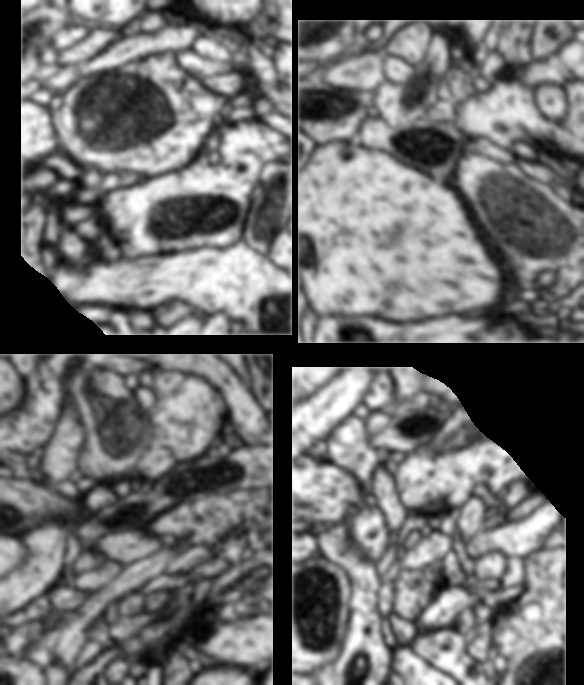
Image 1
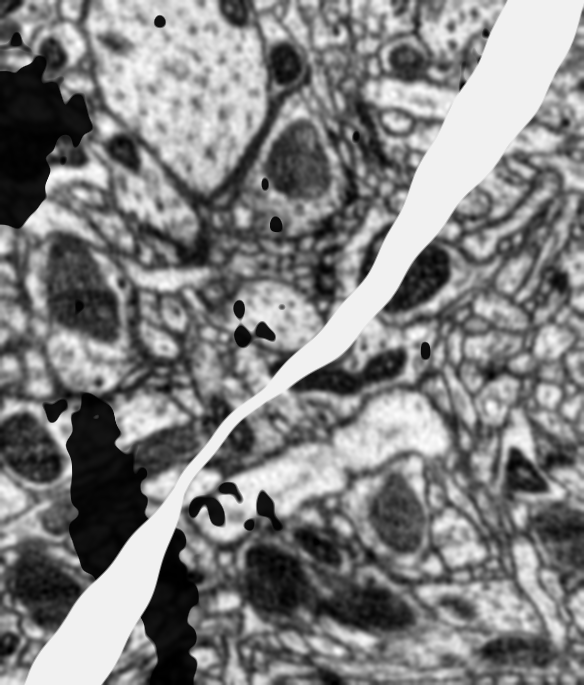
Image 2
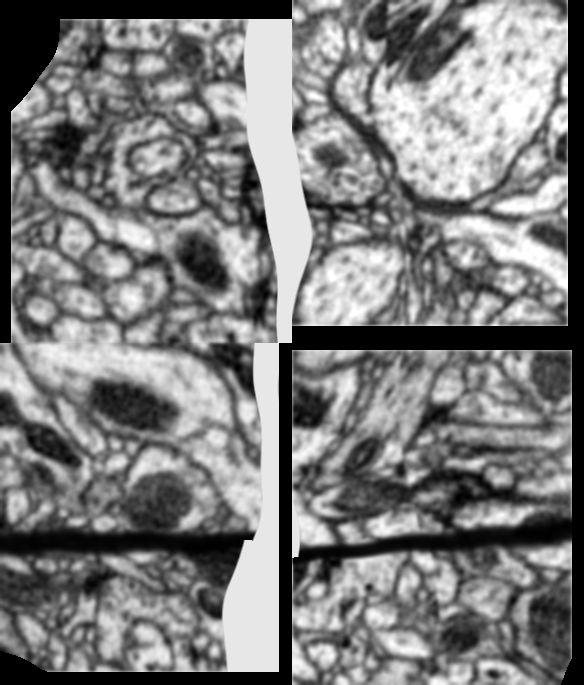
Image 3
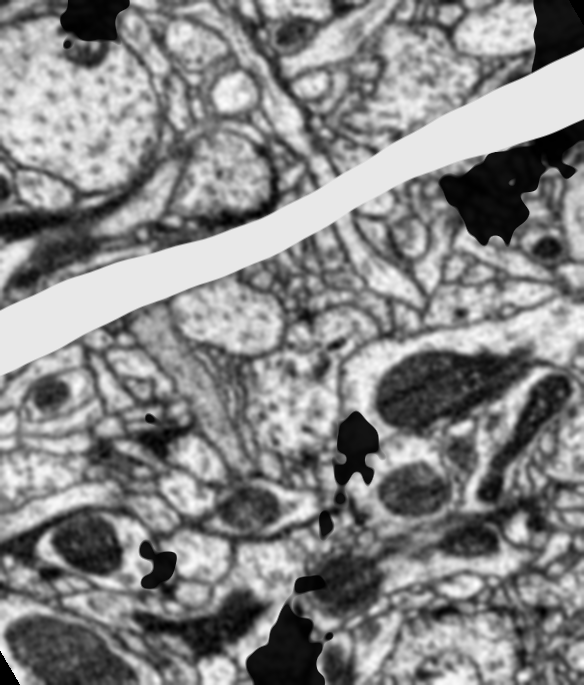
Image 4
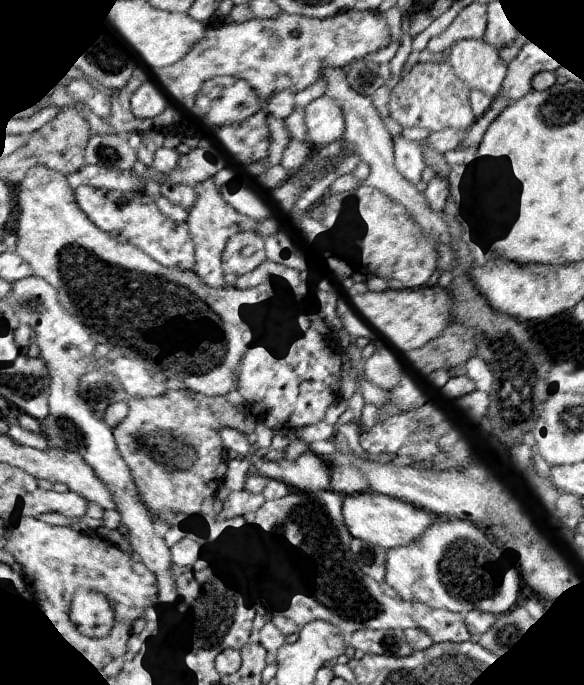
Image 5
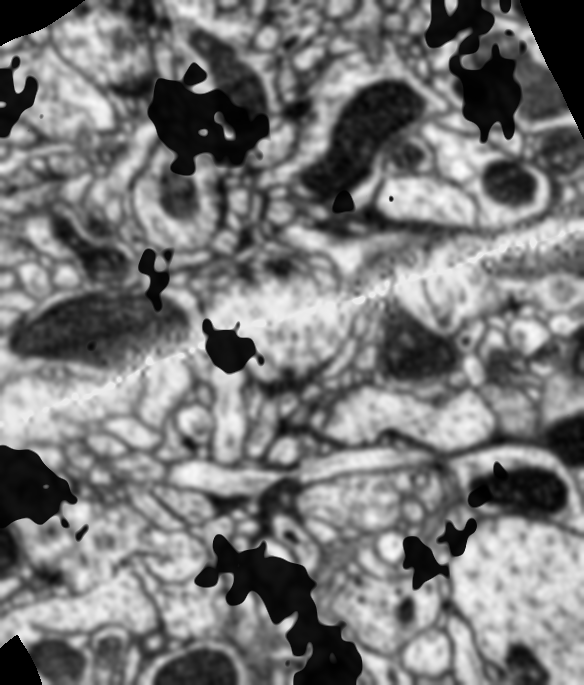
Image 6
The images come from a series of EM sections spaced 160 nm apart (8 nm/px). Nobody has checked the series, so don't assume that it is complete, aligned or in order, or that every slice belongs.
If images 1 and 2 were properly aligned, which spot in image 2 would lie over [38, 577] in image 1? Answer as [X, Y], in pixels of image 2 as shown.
[216, 534]

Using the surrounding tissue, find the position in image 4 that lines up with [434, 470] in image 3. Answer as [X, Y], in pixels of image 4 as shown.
[176, 461]

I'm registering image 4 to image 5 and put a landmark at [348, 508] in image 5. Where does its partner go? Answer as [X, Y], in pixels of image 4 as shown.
[210, 543]

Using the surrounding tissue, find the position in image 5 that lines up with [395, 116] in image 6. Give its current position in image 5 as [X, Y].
[351, 585]

